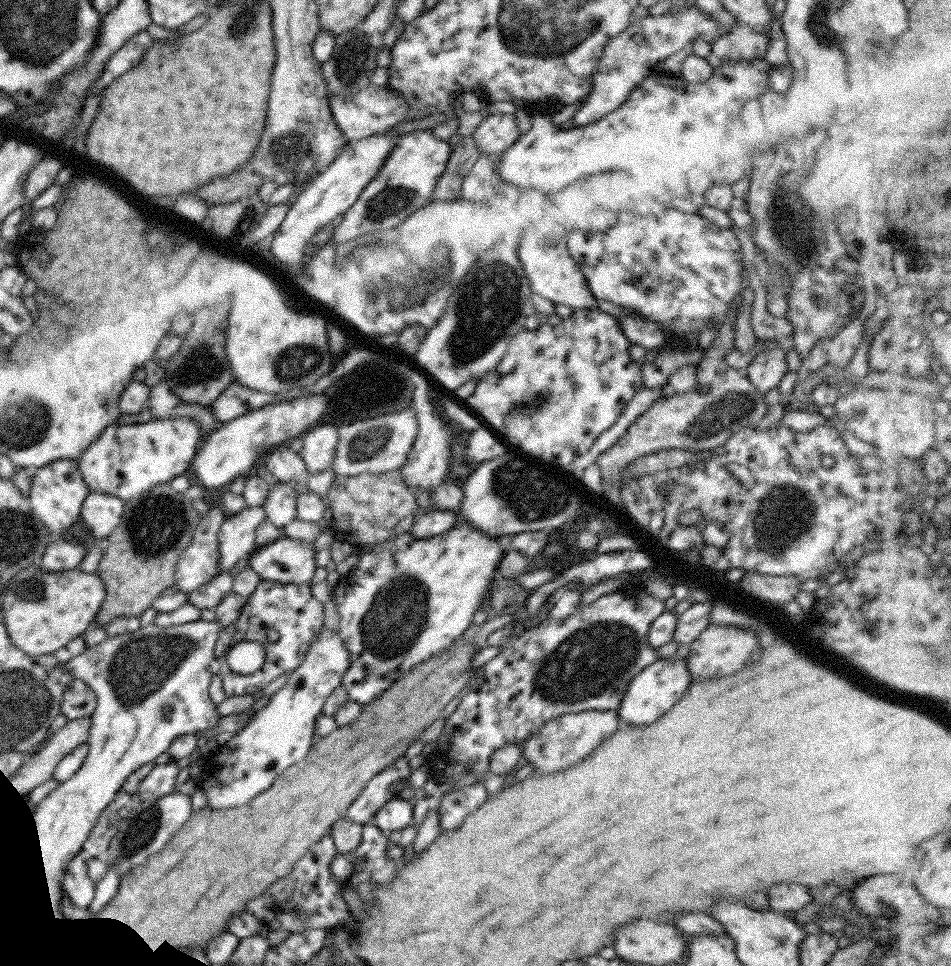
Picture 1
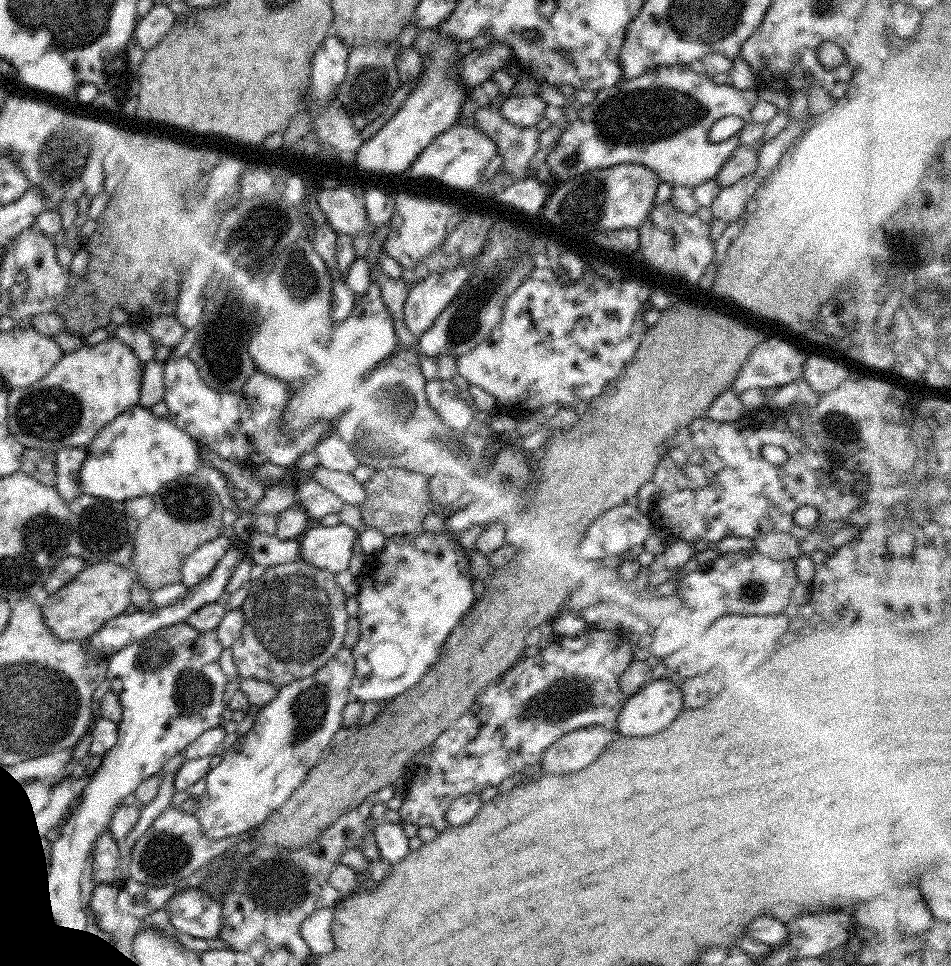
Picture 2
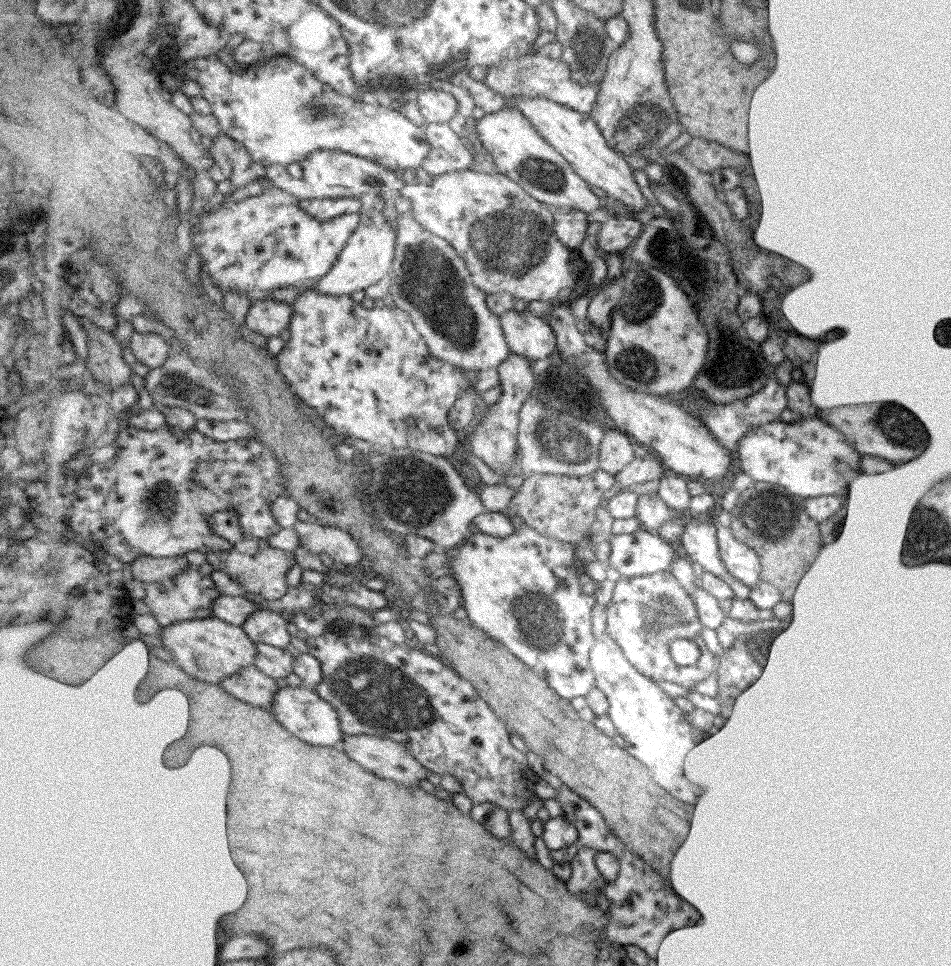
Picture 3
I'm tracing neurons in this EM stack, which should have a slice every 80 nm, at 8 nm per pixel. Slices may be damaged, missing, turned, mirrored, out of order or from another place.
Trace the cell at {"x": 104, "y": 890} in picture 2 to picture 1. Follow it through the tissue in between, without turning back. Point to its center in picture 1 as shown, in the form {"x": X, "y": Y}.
{"x": 79, "y": 890}

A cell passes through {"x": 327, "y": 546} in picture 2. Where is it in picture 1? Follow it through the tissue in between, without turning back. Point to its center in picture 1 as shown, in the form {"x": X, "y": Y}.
{"x": 286, "y": 561}

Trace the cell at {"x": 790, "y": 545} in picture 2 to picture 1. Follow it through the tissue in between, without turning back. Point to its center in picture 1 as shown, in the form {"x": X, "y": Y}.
{"x": 775, "y": 590}

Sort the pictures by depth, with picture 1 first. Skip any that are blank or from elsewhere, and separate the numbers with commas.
1, 3, 2

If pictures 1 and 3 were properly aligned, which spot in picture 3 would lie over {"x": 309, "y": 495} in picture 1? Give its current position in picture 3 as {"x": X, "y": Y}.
{"x": 625, "y": 493}

